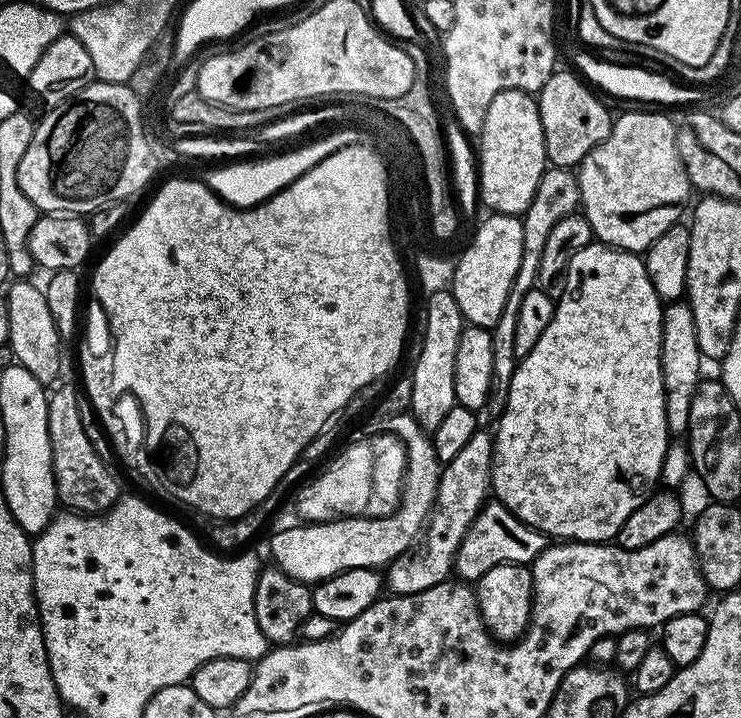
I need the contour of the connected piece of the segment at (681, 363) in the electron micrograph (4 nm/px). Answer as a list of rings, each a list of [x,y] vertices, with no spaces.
[[[681,298],[663,305],[662,314],[662,378],[664,379],[664,405],[669,433],[680,438],[687,433],[690,422],[690,398],[700,385],[702,357],[698,350],[698,334],[694,331],[694,314],[687,299]]]

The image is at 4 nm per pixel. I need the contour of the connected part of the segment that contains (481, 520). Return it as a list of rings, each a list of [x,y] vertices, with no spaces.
[[[488,502],[474,518],[470,530],[466,530],[462,546],[458,546],[454,572],[457,577],[460,575],[464,580],[475,582],[482,578],[482,574],[486,574],[486,570],[494,570],[494,566],[499,564],[531,565],[549,544],[549,537],[524,524],[505,504]]]

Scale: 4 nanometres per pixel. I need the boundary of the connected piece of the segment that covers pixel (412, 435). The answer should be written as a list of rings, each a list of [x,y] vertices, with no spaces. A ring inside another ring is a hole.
[[[389,416],[386,420],[387,431],[404,443],[406,471],[404,490],[400,504],[390,516],[373,518],[370,516],[345,516],[326,520],[322,524],[301,523],[301,528],[284,528],[276,532],[269,542],[275,567],[281,568],[290,578],[301,580],[309,586],[315,586],[322,580],[328,580],[346,570],[355,568],[383,569],[407,552],[423,533],[432,507],[436,505],[438,482],[442,465],[432,445],[429,433],[421,428],[419,422],[411,416]]]

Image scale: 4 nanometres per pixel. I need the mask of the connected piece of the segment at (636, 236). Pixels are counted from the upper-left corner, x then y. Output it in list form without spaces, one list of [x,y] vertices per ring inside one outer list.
[[[648,110],[652,112],[624,112],[621,116],[617,115],[612,121],[612,132],[598,146],[594,146],[594,150],[590,150],[590,154],[586,154],[586,158],[578,166],[578,179],[580,181],[580,208],[583,216],[590,222],[593,237],[599,243],[609,244],[611,248],[620,248],[624,252],[634,252],[643,254],[648,251],[648,247],[654,242],[658,242],[658,238],[662,238],[662,234],[666,234],[666,230],[670,230],[674,225],[681,223],[680,215],[689,207],[688,195],[693,195],[694,189],[688,180],[688,175],[684,169],[682,158],[678,154],[678,146],[676,145],[676,124],[668,116],[663,116],[663,111]]]

